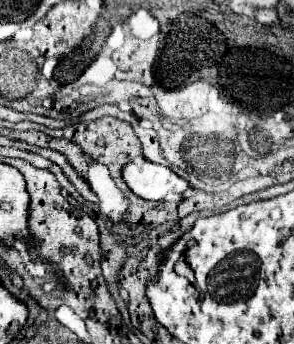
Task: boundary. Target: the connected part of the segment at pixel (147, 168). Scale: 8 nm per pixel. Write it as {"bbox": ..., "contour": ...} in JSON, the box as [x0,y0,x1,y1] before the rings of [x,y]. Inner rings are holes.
{"bbox":[123,155,189,201],"contour":[[[143,155],[123,167],[123,179],[135,195],[149,201],[161,201],[167,195],[181,195],[189,189],[189,181],[165,165],[147,161]]]}

